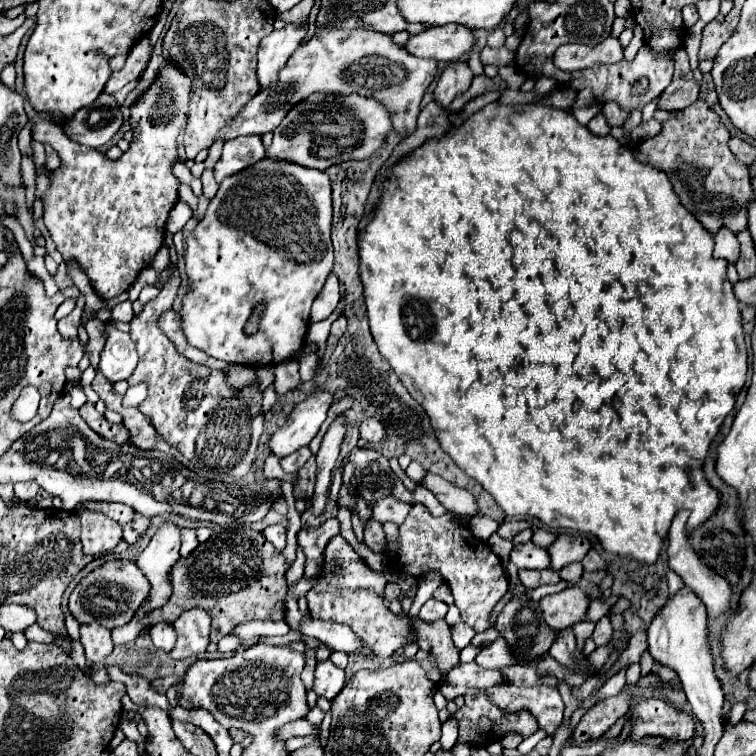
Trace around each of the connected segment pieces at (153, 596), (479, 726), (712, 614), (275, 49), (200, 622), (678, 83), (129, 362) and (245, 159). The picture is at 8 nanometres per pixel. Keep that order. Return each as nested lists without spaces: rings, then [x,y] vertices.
[[[164,522],[152,536],[150,544],[138,556],[136,564],[140,566],[140,570],[144,572],[152,586],[148,594],[150,610],[160,608],[172,592],[168,568],[172,568],[172,564],[180,558],[178,552],[180,552],[180,526],[176,526],[174,522]]]
[[[468,690],[464,694],[464,706],[456,710],[454,718],[458,722],[460,728],[460,736],[458,742],[470,744],[470,746],[484,746],[488,742],[496,742],[502,740],[506,734],[522,734],[522,736],[532,736],[532,732],[538,730],[538,722],[534,720],[534,716],[528,710],[518,710],[518,712],[504,712],[500,710],[488,696],[486,690]]]
[[[680,510],[680,512],[676,514],[672,526],[670,526],[670,534],[668,534],[668,540],[670,540],[668,556],[670,556],[670,560],[668,560],[668,564],[670,564],[670,568],[672,568],[678,576],[682,576],[684,584],[704,602],[704,606],[706,606],[706,610],[708,610],[708,618],[710,618],[710,620],[716,620],[716,618],[722,618],[722,616],[728,614],[728,610],[730,610],[730,598],[732,598],[732,588],[730,588],[730,584],[728,584],[722,576],[716,576],[710,568],[704,568],[704,564],[700,564],[700,560],[696,560],[696,552],[692,552],[692,550],[688,548],[688,540],[686,540],[686,536],[688,536],[688,534],[686,534],[686,520],[688,520],[688,512]]]
[[[286,24],[284,30],[274,30],[258,46],[258,82],[260,90],[276,84],[280,70],[284,68],[288,56],[298,48],[306,30],[296,30],[292,24]]]
[[[192,608],[182,612],[180,618],[172,624],[176,630],[176,644],[170,652],[170,658],[190,658],[198,652],[204,652],[210,644],[210,616],[202,608]]]
[[[680,48],[680,52],[676,52],[674,62],[676,62],[674,78],[672,78],[670,86],[658,98],[658,110],[666,110],[666,112],[688,108],[690,104],[694,104],[698,100],[698,90],[700,90],[692,78],[692,70],[690,70],[684,48]]]
[[[106,323],[105,327],[110,334],[100,352],[98,372],[102,372],[110,382],[126,380],[138,364],[136,348],[126,332],[116,330],[110,323]]]
[[[252,134],[252,136],[238,136],[232,138],[224,144],[222,158],[214,166],[214,176],[220,182],[226,176],[232,176],[248,166],[252,166],[256,160],[264,158],[266,150],[262,144],[262,138]]]

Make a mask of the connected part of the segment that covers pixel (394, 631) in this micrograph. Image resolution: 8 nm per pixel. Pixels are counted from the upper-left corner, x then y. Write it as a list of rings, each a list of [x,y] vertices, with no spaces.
[[[338,534],[328,542],[324,550],[322,572],[314,578],[314,586],[306,594],[310,616],[314,620],[328,620],[350,626],[376,656],[388,658],[408,642],[428,640],[432,646],[432,654],[438,658],[438,666],[442,670],[450,670],[452,666],[456,666],[460,662],[460,652],[452,642],[448,622],[422,622],[420,618],[410,618],[404,612],[394,614],[384,602],[384,586],[386,580],[380,578],[380,572],[372,570],[356,554],[356,550]]]

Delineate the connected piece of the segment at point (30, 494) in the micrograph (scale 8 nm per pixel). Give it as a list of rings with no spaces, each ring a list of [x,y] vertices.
[[[34,480],[18,482],[18,484],[14,486],[14,492],[16,492],[16,496],[18,496],[20,500],[32,500],[32,498],[38,494],[38,490],[40,490],[40,486],[38,486]]]

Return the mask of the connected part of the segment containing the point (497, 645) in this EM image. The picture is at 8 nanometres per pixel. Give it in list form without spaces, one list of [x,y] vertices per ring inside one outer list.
[[[496,640],[492,644],[486,646],[486,650],[480,650],[478,656],[476,656],[476,664],[478,666],[484,666],[484,668],[504,668],[504,666],[510,666],[508,660],[512,660],[508,656],[508,646],[504,644],[504,640]]]

